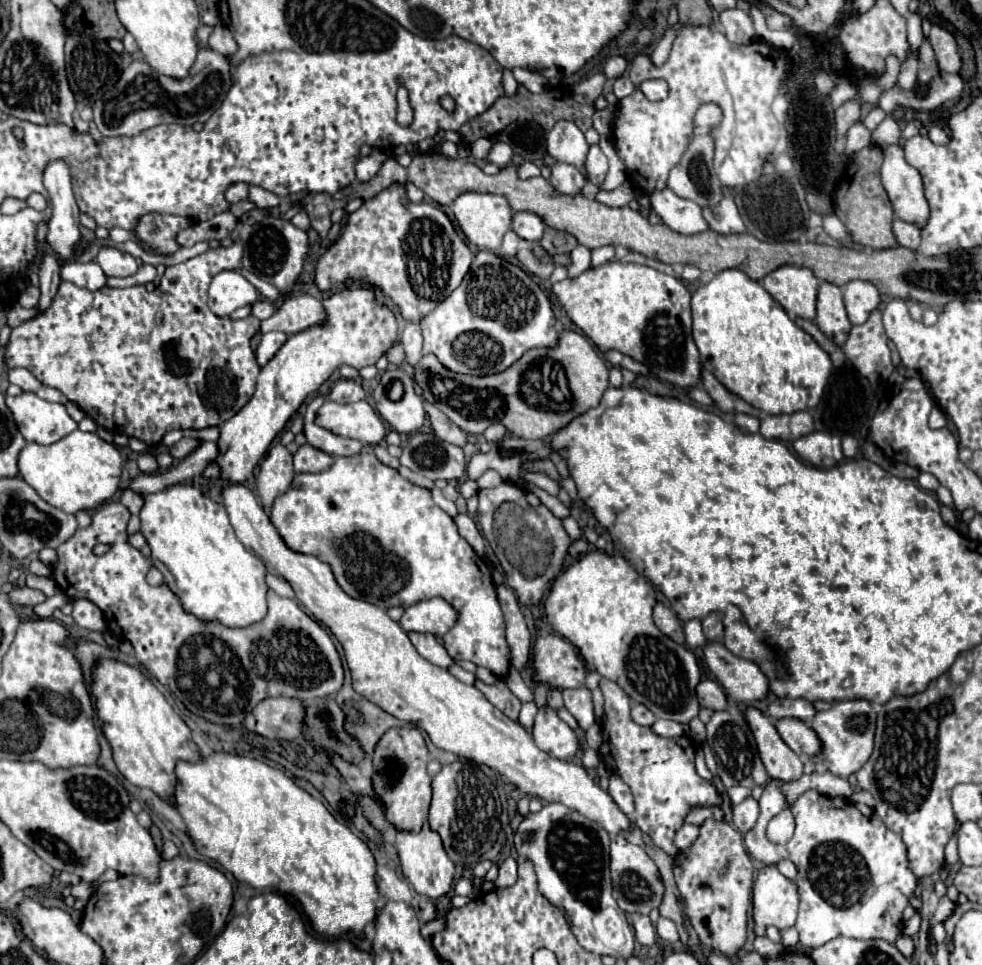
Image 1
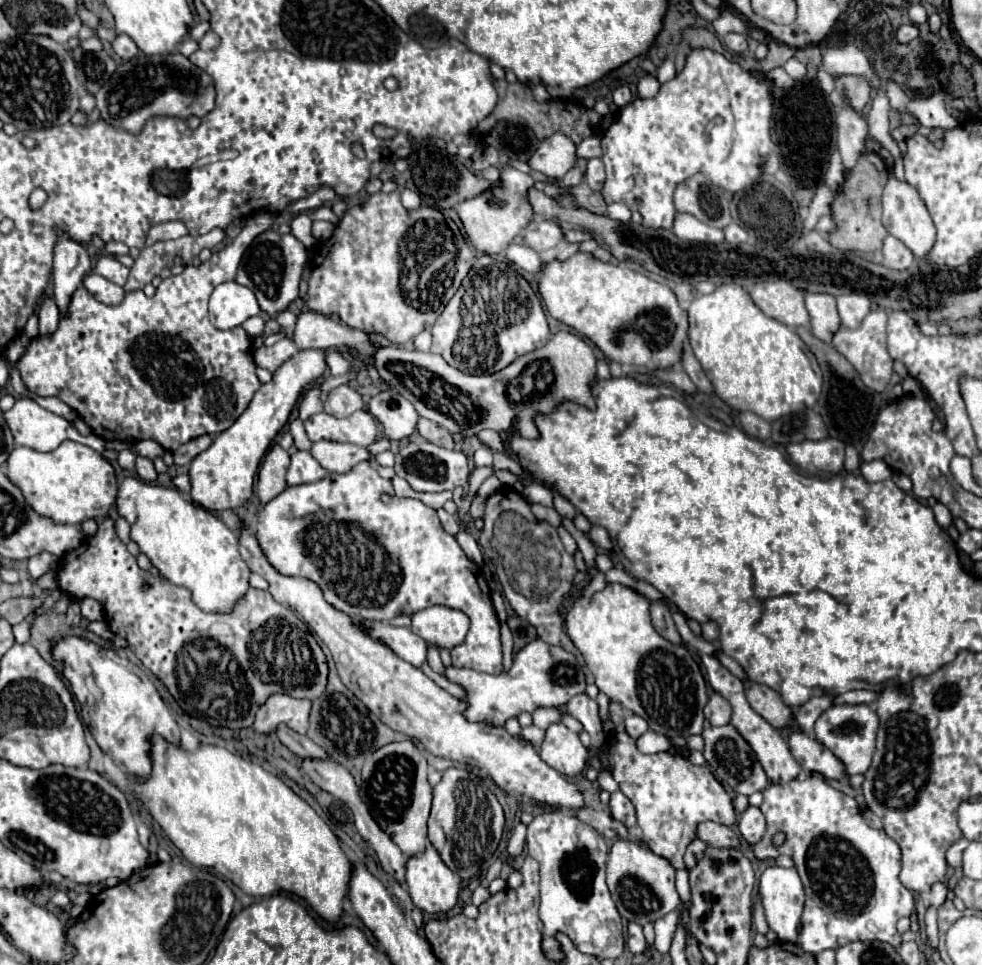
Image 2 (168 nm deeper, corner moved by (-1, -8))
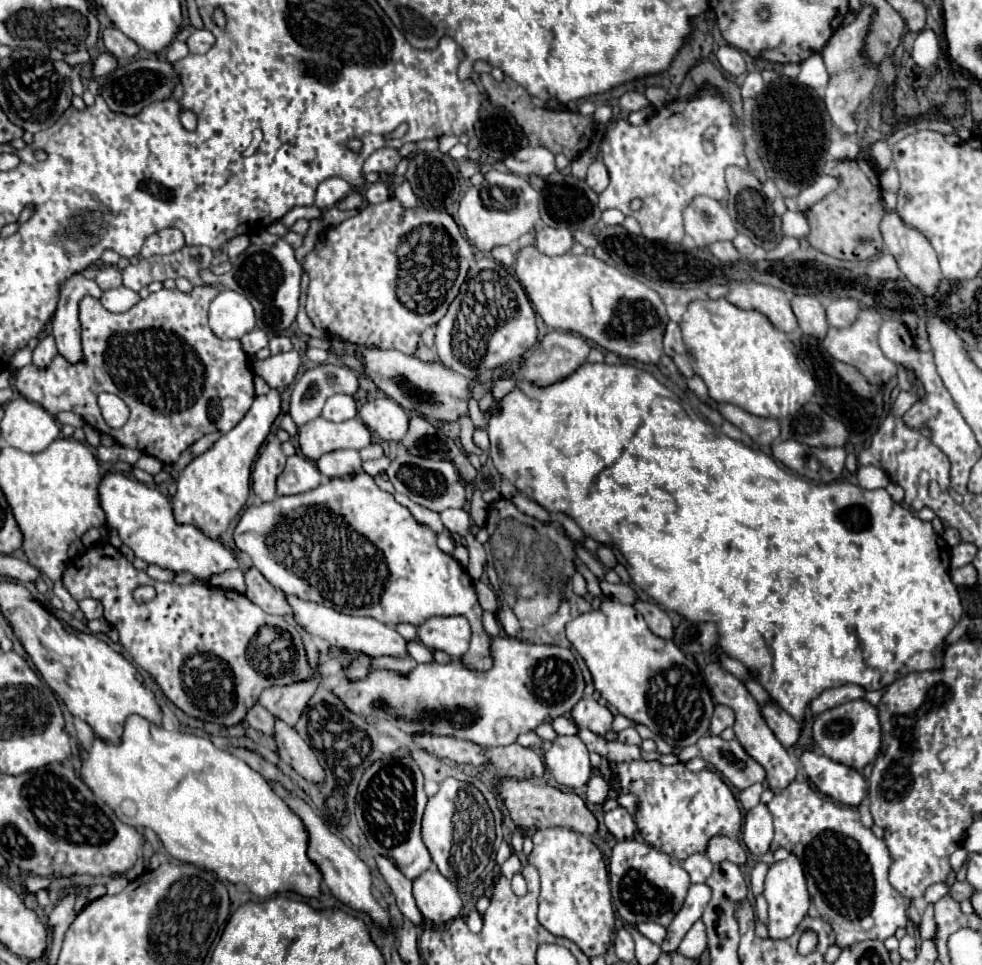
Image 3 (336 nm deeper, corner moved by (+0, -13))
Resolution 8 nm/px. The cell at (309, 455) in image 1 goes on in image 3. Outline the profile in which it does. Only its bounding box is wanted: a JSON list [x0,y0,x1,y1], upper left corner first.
[276,453,320,495]

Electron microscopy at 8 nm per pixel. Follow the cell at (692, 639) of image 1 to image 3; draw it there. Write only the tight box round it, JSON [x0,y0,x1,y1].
[703,663,796,791]

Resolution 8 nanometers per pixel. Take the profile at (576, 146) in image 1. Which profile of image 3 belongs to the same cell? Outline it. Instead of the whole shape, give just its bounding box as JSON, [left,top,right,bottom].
[504,147,556,177]

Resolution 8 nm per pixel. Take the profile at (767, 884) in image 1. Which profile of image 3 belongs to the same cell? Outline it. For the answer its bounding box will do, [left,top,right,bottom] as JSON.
[764,855,810,939]

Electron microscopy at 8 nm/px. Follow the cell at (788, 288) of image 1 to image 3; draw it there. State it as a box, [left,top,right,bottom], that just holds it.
[726,283,798,333]

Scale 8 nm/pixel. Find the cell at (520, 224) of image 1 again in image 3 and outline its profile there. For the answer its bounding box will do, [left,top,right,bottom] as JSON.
[536,227,572,255]

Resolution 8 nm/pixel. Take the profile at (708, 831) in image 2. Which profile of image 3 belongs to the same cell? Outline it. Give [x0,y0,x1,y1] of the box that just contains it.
[706,835,746,865]

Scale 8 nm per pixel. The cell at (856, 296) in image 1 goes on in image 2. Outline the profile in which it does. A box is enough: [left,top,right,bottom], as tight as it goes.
[837,294,871,328]

